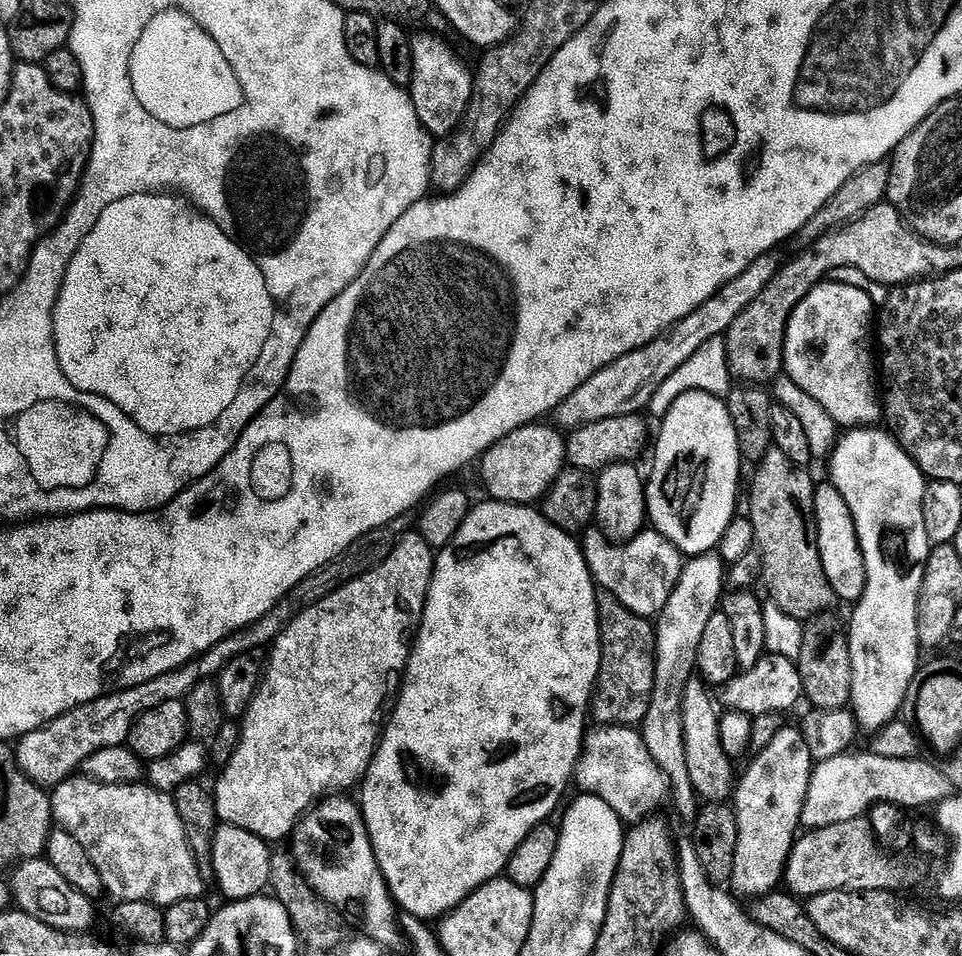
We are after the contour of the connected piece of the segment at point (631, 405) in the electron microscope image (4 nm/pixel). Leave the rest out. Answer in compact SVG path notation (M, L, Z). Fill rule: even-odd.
M772 254L759 256L745 272L738 274L738 278L722 286L711 300L679 320L664 335L616 359L610 366L592 375L568 400L559 405L556 411L559 422L572 430L598 421L612 420L614 417L643 413L651 405L658 386L662 386L662 382L666 382L666 378L670 378L678 366L686 366L686 362L690 362L690 358L694 358L694 354L698 354L706 342L721 339L728 328L734 326L734 320L766 290L766 286L770 286L782 267L781 261L776 261L774 257Z

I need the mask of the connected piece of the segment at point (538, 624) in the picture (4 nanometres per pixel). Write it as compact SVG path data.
M491 498L485 501L477 508L476 505L469 507L462 530L454 534L447 546L439 549L437 556L440 557L436 560L436 569L428 584L424 617L421 620L419 617L402 687L395 697L396 709L389 720L387 717L376 757L370 762L358 795L360 812L368 827L376 861L393 901L399 907L401 904L407 915L425 922L439 921L486 881L497 879L507 869L514 850L518 850L526 834L545 823L556 807L561 807L560 799L567 794L568 784L570 788L573 783L576 764L584 752L584 738L590 728L589 705L596 691L596 679L600 677L600 608L596 605L598 585L584 560L584 549L577 537L554 526L545 518L543 511L535 507L504 504Z

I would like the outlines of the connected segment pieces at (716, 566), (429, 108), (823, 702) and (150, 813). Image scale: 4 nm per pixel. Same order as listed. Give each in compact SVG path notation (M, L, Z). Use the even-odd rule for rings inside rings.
M711 552L704 557L691 557L671 592L666 606L654 622L656 629L655 688L651 708L642 725L642 735L654 762L661 769L669 785L671 803L686 826L695 824L700 800L690 782L686 764L684 731L682 730L681 704L685 686L696 672L698 645L703 631L722 600L722 584L726 565L719 553Z
M416 36L412 41L412 53L414 54L414 74L410 85L412 105L422 122L422 126L428 135L433 138L448 138L459 129L468 113L468 107L472 105L472 94L474 91L474 72L470 67L464 65L464 60L443 40L440 36Z
M829 615L813 617L804 624L804 641L802 654L798 661L802 686L804 687L804 700L812 703L811 707L817 712L833 712L845 710L852 703L852 663L850 662L850 646L847 635L839 628Z
M80 776L66 779L56 785L54 791L51 793L52 818L63 831L69 832L74 838L78 838L79 844L86 849L86 854L90 854L90 862L94 862L94 866L98 866L98 874L102 874L102 882L109 897L111 895L117 896L115 899L120 902L126 900L145 900L151 904L167 906L169 904L176 904L179 900L190 900L201 895L200 865L192 857L192 851L186 838L184 823L176 809L176 801L169 793L157 791L156 788L144 782L128 785L104 785L96 780L83 777L80 777L80 779L78 777Z

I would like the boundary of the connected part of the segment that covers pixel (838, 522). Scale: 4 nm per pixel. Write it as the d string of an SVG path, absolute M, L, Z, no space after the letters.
M821 483L816 489L814 498L816 511L816 533L818 534L818 550L822 554L822 566L826 570L826 578L834 590L837 601L855 605L864 596L866 590L866 566L862 558L862 550L858 542L858 534L854 526L854 518L850 514L850 506L846 506L846 498L838 494L832 483Z

